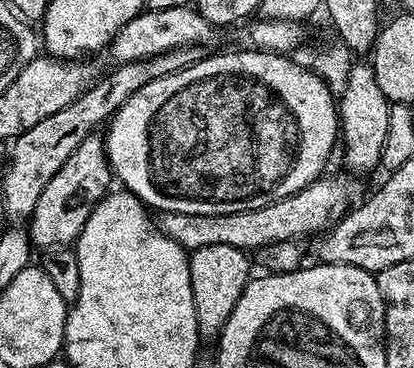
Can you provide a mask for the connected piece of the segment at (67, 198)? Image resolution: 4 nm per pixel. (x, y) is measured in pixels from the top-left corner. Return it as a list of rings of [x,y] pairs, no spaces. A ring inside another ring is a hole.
[[[98,133],[85,136],[85,140],[81,140],[81,144],[77,144],[73,156],[69,156],[69,160],[65,160],[65,164],[61,164],[57,176],[53,176],[53,180],[49,180],[49,184],[45,184],[45,192],[41,192],[41,197],[37,200],[37,208],[33,208],[29,219],[32,247],[39,249],[40,246],[43,252],[50,252],[56,248],[67,248],[74,244],[81,236],[81,232],[85,228],[85,220],[89,220],[95,205],[112,189],[111,182],[113,183],[113,171],[111,162],[107,159],[106,141]]]

